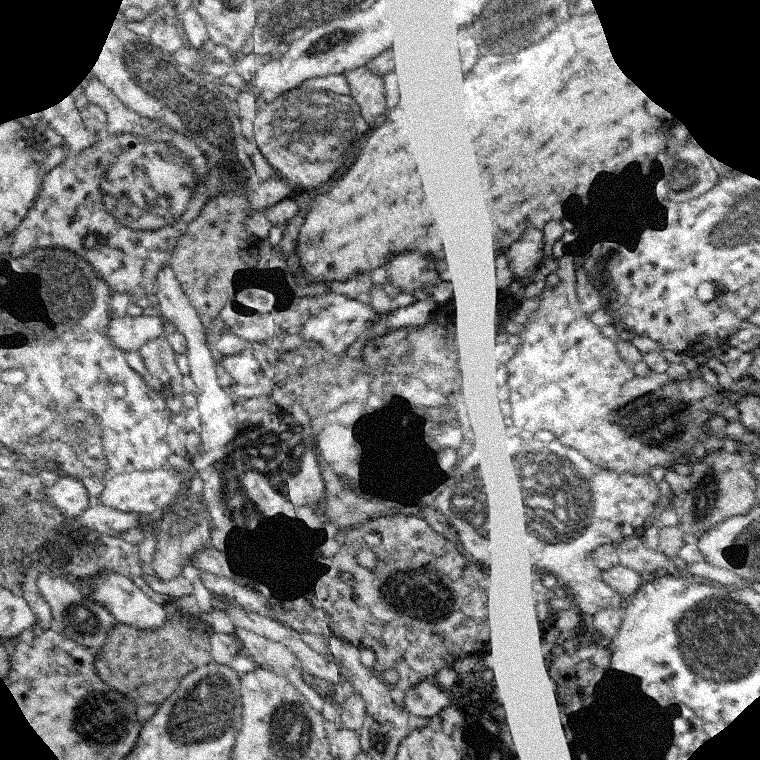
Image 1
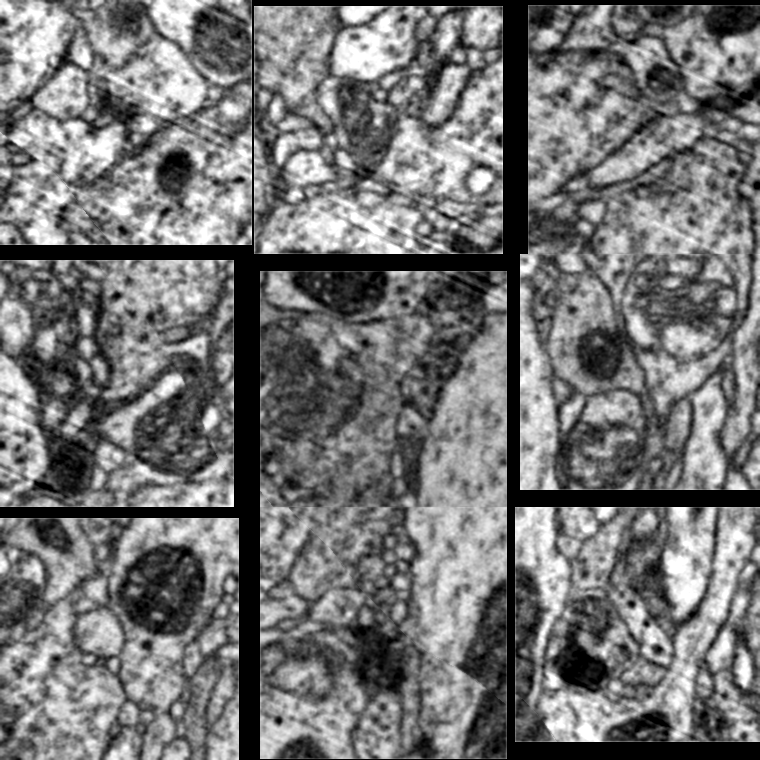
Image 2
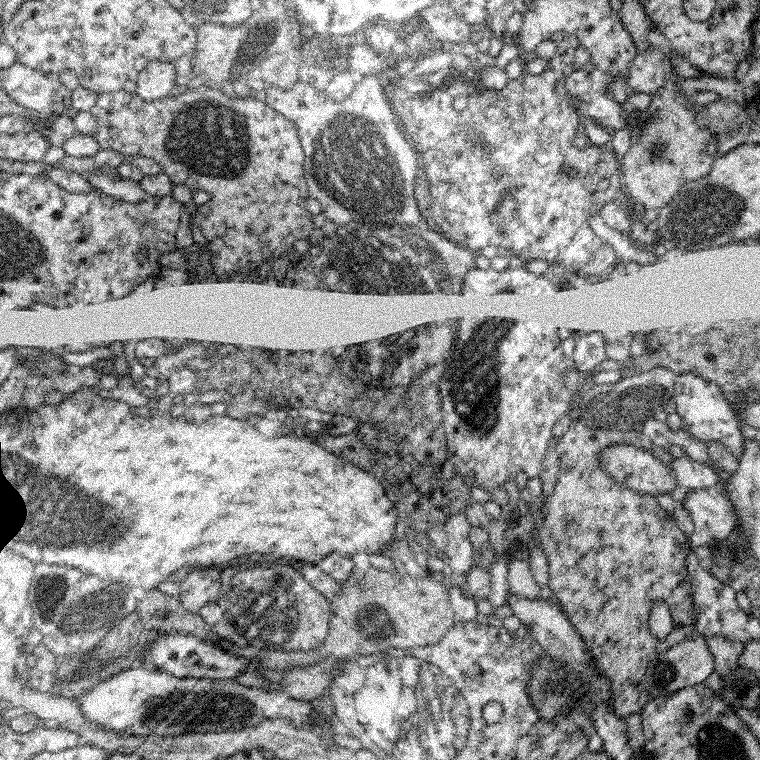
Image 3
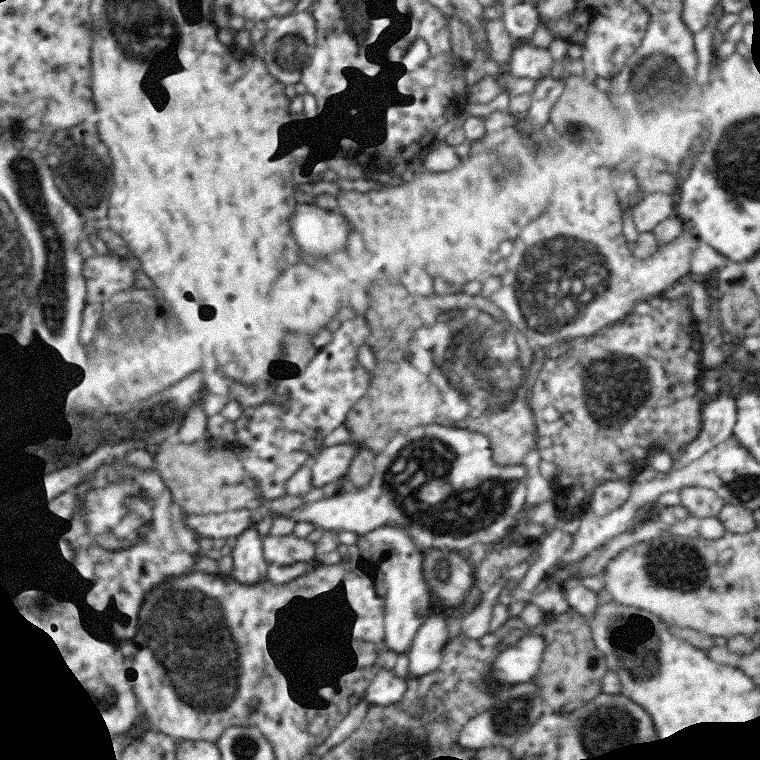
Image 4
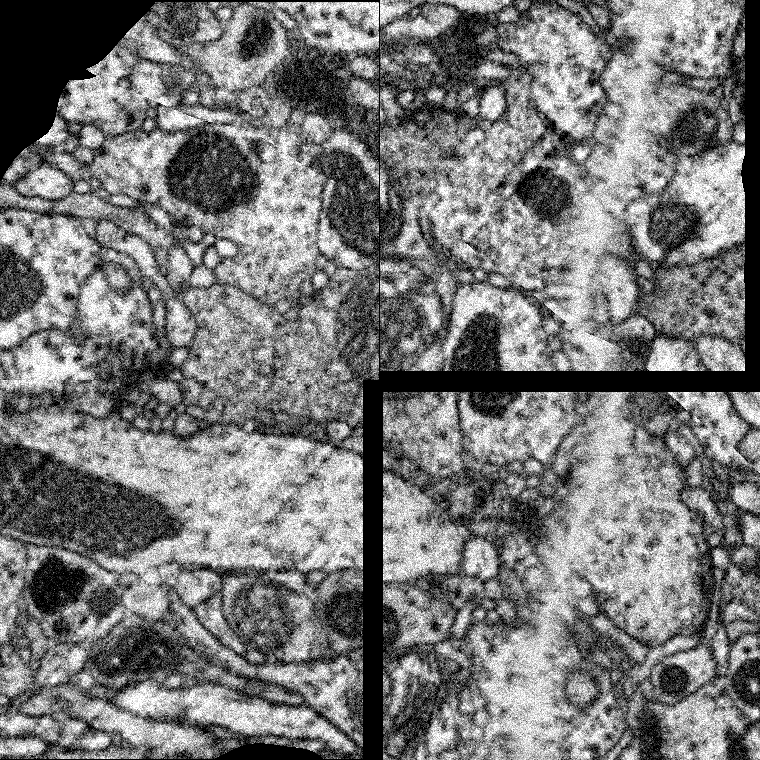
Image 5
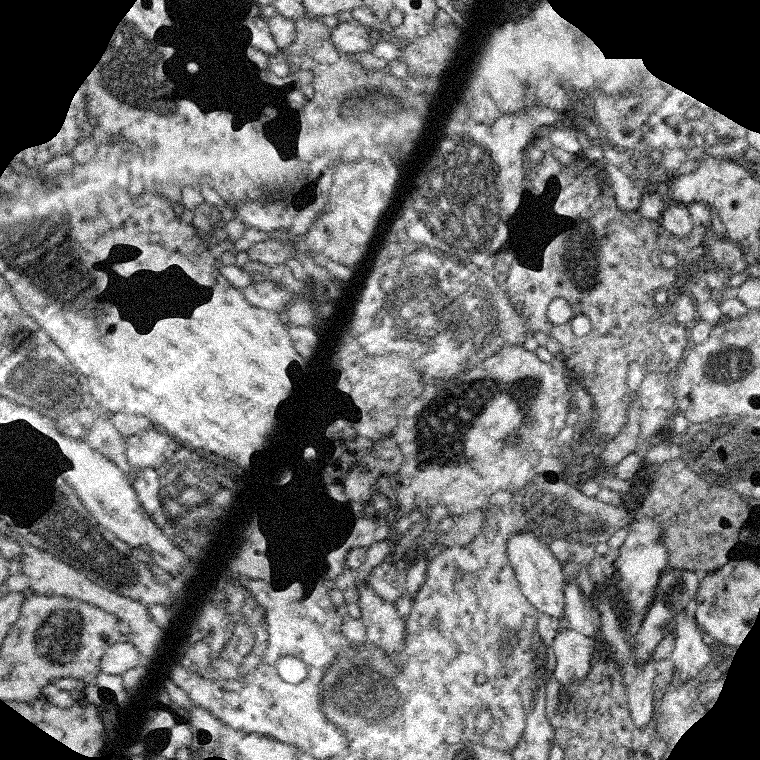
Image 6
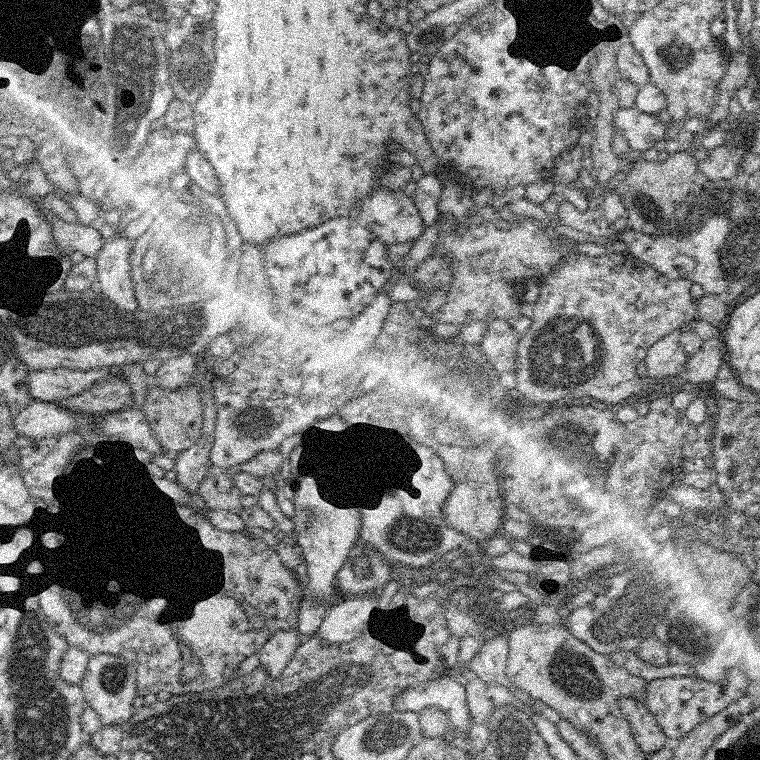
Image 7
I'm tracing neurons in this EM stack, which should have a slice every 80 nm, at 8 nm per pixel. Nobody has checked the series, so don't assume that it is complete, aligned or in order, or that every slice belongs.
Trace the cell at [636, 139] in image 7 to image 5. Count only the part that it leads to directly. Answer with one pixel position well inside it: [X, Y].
[155, 89]

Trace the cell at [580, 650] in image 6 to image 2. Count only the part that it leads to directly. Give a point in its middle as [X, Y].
[481, 28]

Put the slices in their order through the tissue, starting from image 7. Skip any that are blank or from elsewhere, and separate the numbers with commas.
7, 4, 1, 6, 3, 2, 5

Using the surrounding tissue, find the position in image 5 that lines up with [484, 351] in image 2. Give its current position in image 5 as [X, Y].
[421, 522]

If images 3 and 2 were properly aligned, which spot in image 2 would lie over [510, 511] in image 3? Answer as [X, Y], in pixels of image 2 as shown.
[459, 238]

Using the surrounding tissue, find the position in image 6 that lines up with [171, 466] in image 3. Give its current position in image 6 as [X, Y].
[197, 325]

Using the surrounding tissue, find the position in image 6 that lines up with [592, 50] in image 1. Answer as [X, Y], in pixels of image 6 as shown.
[49, 288]

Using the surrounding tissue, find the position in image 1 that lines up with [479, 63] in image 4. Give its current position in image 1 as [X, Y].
[732, 360]

